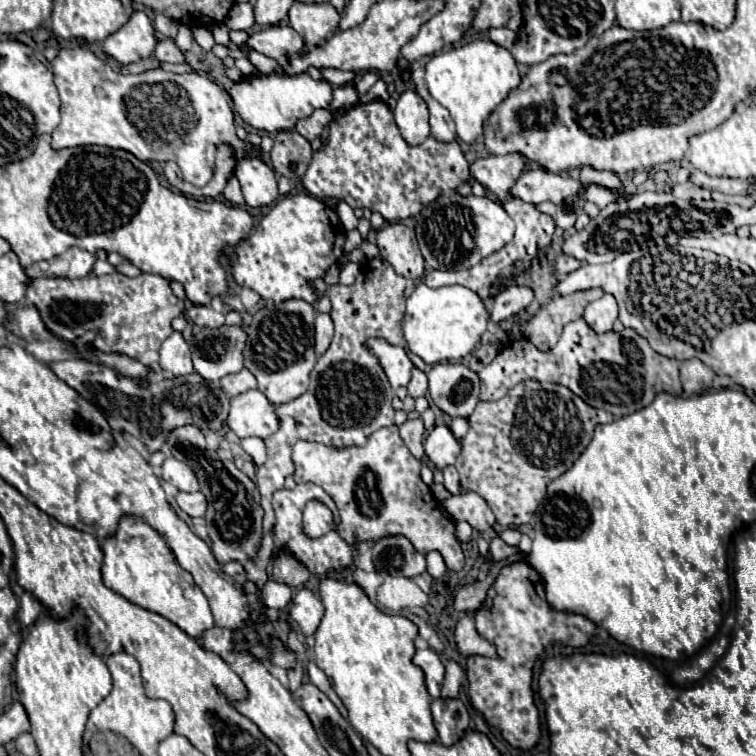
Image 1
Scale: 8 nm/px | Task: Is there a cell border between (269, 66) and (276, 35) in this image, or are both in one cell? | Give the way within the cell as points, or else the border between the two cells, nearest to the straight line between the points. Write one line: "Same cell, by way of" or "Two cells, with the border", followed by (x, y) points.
Two cells, with the border (247, 43), (249, 48), (253, 48), (253, 50), (257, 50), (257, 52), (261, 52), (261, 54), (270, 56), (280, 62)

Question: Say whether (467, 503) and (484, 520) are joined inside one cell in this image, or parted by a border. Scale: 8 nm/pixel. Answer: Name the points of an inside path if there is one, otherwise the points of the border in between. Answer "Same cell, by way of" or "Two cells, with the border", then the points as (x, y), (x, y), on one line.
Same cell, by way of (478, 506)

